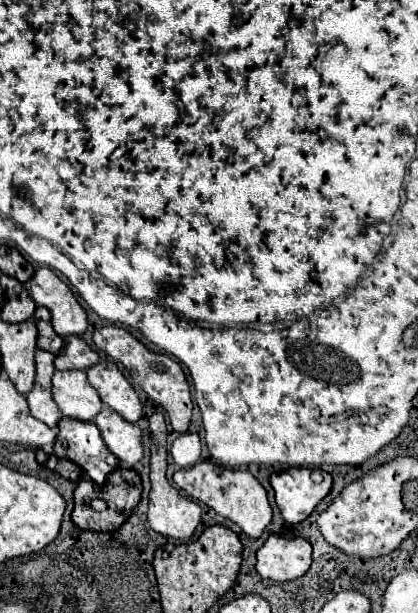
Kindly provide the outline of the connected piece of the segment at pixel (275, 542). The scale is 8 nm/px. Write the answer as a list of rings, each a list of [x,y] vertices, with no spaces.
[[[272,534],[256,552],[256,570],[274,582],[294,580],[306,574],[312,560],[312,546],[304,538]]]

